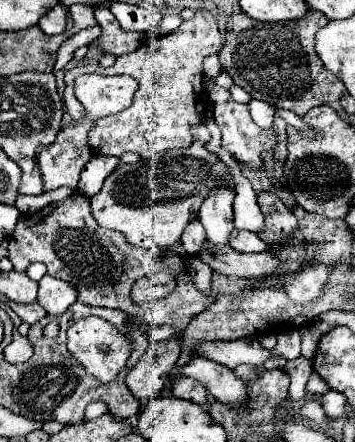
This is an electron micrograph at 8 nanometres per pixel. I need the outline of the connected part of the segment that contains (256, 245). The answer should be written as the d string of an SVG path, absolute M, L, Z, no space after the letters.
M234 230L230 236L230 246L238 252L264 252L264 248L268 248L268 244L256 234L256 232L248 232L248 230Z

